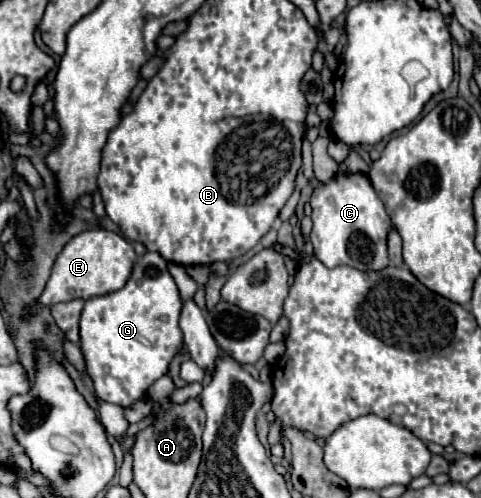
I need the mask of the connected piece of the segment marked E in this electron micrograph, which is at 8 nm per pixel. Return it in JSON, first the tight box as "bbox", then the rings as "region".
{"bbox":[39,230,135,306],"region":[[[87,230],[77,234],[57,256],[53,264],[51,278],[45,284],[43,294],[39,296],[39,306],[53,306],[59,302],[69,302],[75,298],[91,298],[105,296],[109,292],[121,290],[131,276],[131,268],[135,262],[133,246],[115,232],[109,230]]]}

